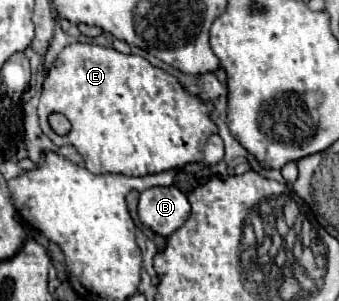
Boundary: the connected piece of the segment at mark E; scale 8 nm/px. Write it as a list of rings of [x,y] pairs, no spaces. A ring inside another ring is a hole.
[[[81,42],[65,46],[51,64],[47,78],[43,82],[37,112],[45,136],[49,136],[49,140],[57,148],[73,146],[81,154],[85,168],[93,174],[147,176],[165,170],[177,170],[191,162],[199,162],[203,158],[203,146],[207,138],[217,134],[217,126],[209,118],[213,112],[213,104],[189,94],[175,76],[153,66],[143,56],[123,54],[115,48]],[[51,112],[67,116],[73,126],[73,134],[57,136],[47,122],[47,116]]]

